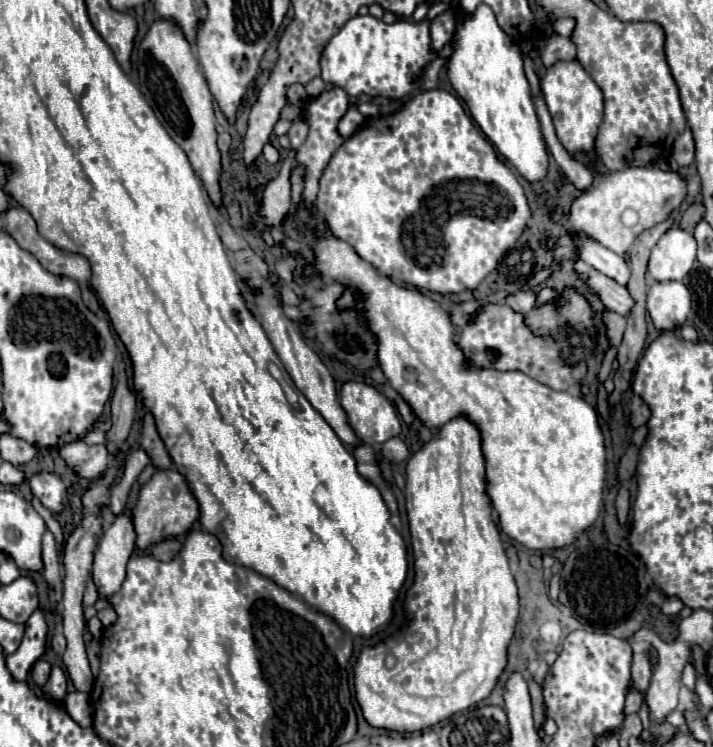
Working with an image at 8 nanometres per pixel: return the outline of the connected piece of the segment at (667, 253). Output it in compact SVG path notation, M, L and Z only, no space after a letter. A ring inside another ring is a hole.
M680 227L668 229L654 245L648 273L654 281L682 281L696 261L696 239Z

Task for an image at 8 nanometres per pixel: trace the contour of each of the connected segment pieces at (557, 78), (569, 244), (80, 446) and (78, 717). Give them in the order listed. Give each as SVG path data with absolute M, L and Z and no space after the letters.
M578 59L572 61L556 61L550 69L546 69L540 87L544 91L544 99L548 111L552 115L552 123L556 127L556 135L568 153L576 151L592 151L594 139L598 133L598 125L602 121L602 91L594 83L594 79L584 71Z
M630 167L624 171L606 173L590 191L572 203L572 211L568 215L568 233L556 241L556 249L552 251L554 263L572 261L578 255L572 241L574 231L584 231L610 251L624 255L624 251L642 231L662 223L674 209L682 205L684 197L686 179L678 171L664 171L658 167Z
M84 441L66 443L60 447L60 457L80 477L92 479L106 470L109 453L105 445L88 445Z
M80 691L68 693L68 697L64 699L64 705L66 705L68 715L80 727L84 727L84 729L92 727L92 705L90 705L90 697L86 693L80 693Z

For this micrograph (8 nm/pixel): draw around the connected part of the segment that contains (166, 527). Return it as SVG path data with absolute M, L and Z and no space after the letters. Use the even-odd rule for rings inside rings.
M176 469L156 471L156 475L142 487L138 503L132 509L132 525L136 527L136 547L146 551L156 543L186 533L198 519L198 503L190 493L186 479Z

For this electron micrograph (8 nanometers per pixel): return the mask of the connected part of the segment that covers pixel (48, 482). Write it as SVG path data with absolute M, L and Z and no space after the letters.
M38 473L30 479L32 493L42 501L46 509L52 513L64 507L64 497L68 493L68 485L54 473Z

